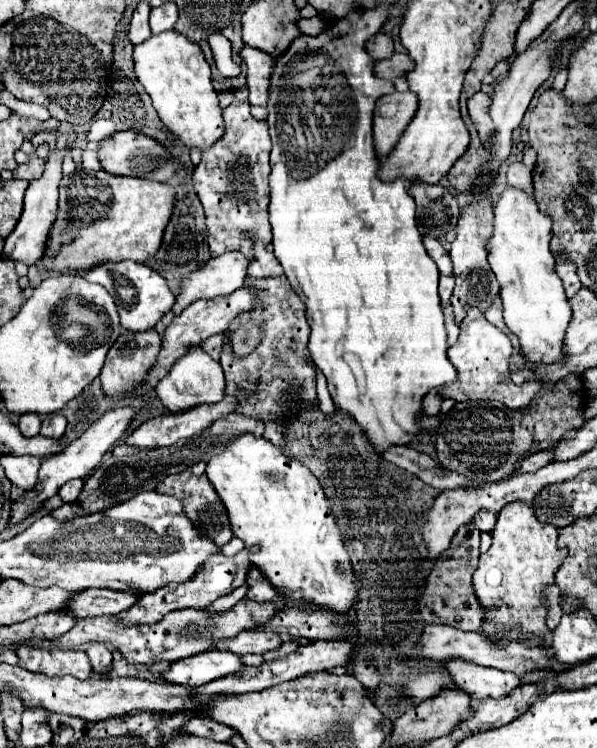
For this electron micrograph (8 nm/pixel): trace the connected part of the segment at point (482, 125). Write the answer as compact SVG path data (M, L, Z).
M477 92L469 98L469 116L479 132L481 142L489 140L489 132L493 132L493 122L489 120L489 96L483 92Z

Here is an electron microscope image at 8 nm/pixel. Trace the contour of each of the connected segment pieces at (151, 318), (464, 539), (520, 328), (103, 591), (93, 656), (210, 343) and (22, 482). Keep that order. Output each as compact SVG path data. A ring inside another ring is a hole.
M133 260L101 262L93 268L77 270L77 274L81 278L85 278L87 282L95 282L95 284L101 284L103 288L107 288L107 292L115 298L115 304L119 308L121 326L131 332L143 332L143 330L153 328L159 322L159 318L171 310L171 306L175 302L175 296L171 294L165 278L157 270L153 270L141 262L133 262Z
M473 522L463 524L457 530L451 546L435 560L435 566L425 584L425 592L417 600L419 614L425 622L441 622L459 630L479 630L483 626L485 610L481 608L471 582L473 572L478 568L480 537L481 532Z
M507 186L495 208L493 208L493 234L487 240L487 258L491 270L495 272L499 286L501 286L501 300L503 300L503 318L507 328L517 334L521 342L521 352L529 356L531 362L557 362L563 352L563 334L571 320L571 308L567 304L567 296L559 276L555 274L555 258L549 250L549 236L551 236L551 218L539 210L537 200L527 194L525 190Z
M89 588L87 592L79 592L69 600L67 608L77 612L77 618L87 616L103 616L103 614L119 614L131 608L139 600L139 592L123 592L109 588Z
M101 642L89 644L87 656L89 656L91 664L93 664L95 674L101 674L111 664L111 650L107 648L107 644L101 644Z
M217 334L217 336L211 336L209 340L205 340L201 346L207 350L207 354L213 360L219 360L221 350L223 350L223 344L225 344L225 334Z
M3 456L1 466L5 468L5 474L11 480L11 484L23 488L25 492L29 492L37 486L37 470L41 466L39 458L35 458L35 456Z

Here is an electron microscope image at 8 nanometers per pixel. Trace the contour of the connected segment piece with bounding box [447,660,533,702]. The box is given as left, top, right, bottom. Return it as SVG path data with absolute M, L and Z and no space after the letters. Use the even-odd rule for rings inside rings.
M463 660L447 662L447 668L449 668L457 688L469 692L471 698L479 700L479 702L489 700L489 698L493 698L493 700L505 698L513 688L533 680L533 674L515 676L513 672L503 672L497 668L485 668L485 666L469 664Z

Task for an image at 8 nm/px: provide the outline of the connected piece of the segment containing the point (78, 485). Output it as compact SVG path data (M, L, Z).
M69 480L65 486L59 488L59 496L63 502L73 502L83 490L83 480Z

